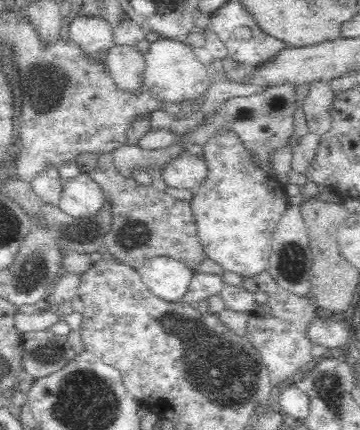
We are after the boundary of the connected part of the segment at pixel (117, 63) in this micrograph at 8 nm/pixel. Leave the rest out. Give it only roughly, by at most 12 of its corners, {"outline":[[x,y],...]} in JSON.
{"outline":[[109,49],[104,66],[117,91],[143,93],[144,57]]}

